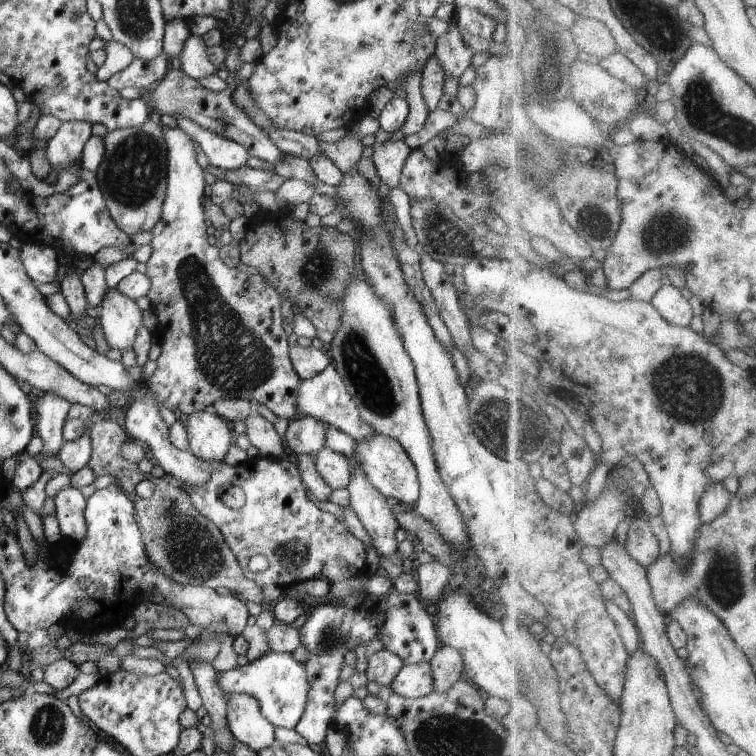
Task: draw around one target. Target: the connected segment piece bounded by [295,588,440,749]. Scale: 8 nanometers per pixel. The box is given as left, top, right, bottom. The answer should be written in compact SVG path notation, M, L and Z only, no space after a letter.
M394 588L384 596L366 593L355 605L340 599L314 606L299 629L301 645L310 654L305 662L309 691L302 718L295 726L296 732L315 749L323 745L328 729L334 722L335 690L340 683L338 677L345 665L345 654L353 650L357 643L367 645L377 637L382 640L383 648L399 656L405 665L429 661L440 646L431 613L432 609L417 594L404 594Z

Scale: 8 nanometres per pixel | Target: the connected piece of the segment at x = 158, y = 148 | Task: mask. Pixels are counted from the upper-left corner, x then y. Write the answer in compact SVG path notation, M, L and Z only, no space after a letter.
M150 117L137 127L108 131L103 141L105 155L95 175L108 212L118 228L128 236L151 231L160 220L167 191L167 146L162 125Z

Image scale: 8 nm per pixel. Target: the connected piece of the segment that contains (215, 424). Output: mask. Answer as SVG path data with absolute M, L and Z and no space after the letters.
M213 409L201 410L181 417L188 433L189 451L205 461L222 461L234 444L232 424L218 416Z

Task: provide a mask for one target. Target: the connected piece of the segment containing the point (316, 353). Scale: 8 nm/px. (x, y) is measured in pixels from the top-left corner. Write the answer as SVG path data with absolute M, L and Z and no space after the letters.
M296 344L290 348L289 357L293 370L301 380L315 377L330 365L330 359L324 354L324 350L318 350L313 346Z

